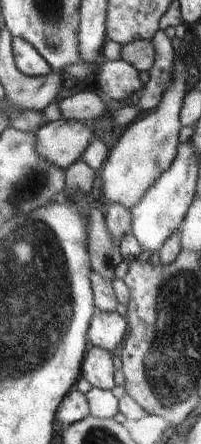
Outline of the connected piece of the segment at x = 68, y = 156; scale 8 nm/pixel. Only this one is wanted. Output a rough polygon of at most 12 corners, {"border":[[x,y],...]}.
{"border":[[45,123],[34,137],[52,167],[80,161],[95,133],[83,123]]}

